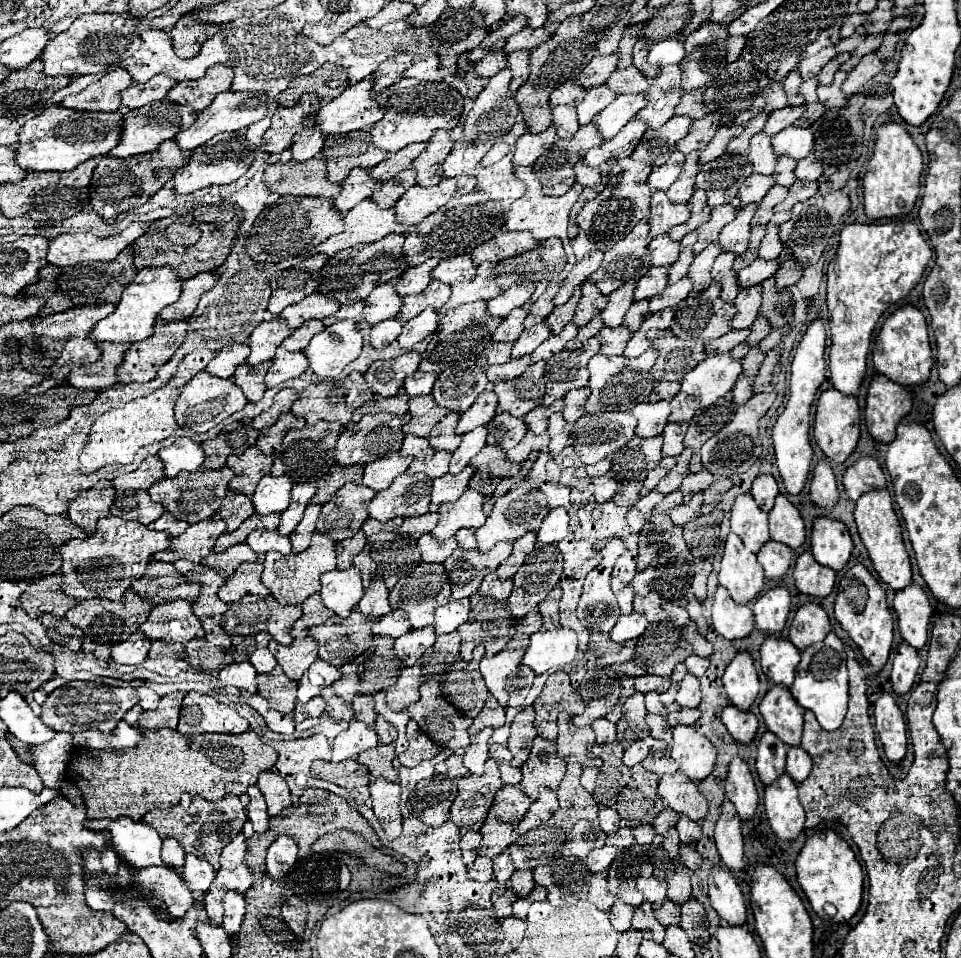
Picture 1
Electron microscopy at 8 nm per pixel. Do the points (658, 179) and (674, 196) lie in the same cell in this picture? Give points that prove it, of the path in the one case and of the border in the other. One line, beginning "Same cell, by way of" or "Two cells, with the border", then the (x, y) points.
Two cells, with the border (665, 191), (667, 191), (667, 188), (670, 188), (673, 185), (673, 182), (675, 182), (675, 180), (677, 180), (677, 178), (679, 177), (686, 155)

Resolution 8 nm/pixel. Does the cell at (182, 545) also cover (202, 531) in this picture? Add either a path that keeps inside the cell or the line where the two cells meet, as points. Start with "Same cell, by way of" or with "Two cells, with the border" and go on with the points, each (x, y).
Same cell, by way of (191, 535)

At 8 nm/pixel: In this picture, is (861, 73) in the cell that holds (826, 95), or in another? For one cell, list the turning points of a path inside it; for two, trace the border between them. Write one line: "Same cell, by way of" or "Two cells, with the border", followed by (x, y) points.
Two cells, with the border (847, 73), (847, 79), (843, 82), (842, 91), (848, 97)

